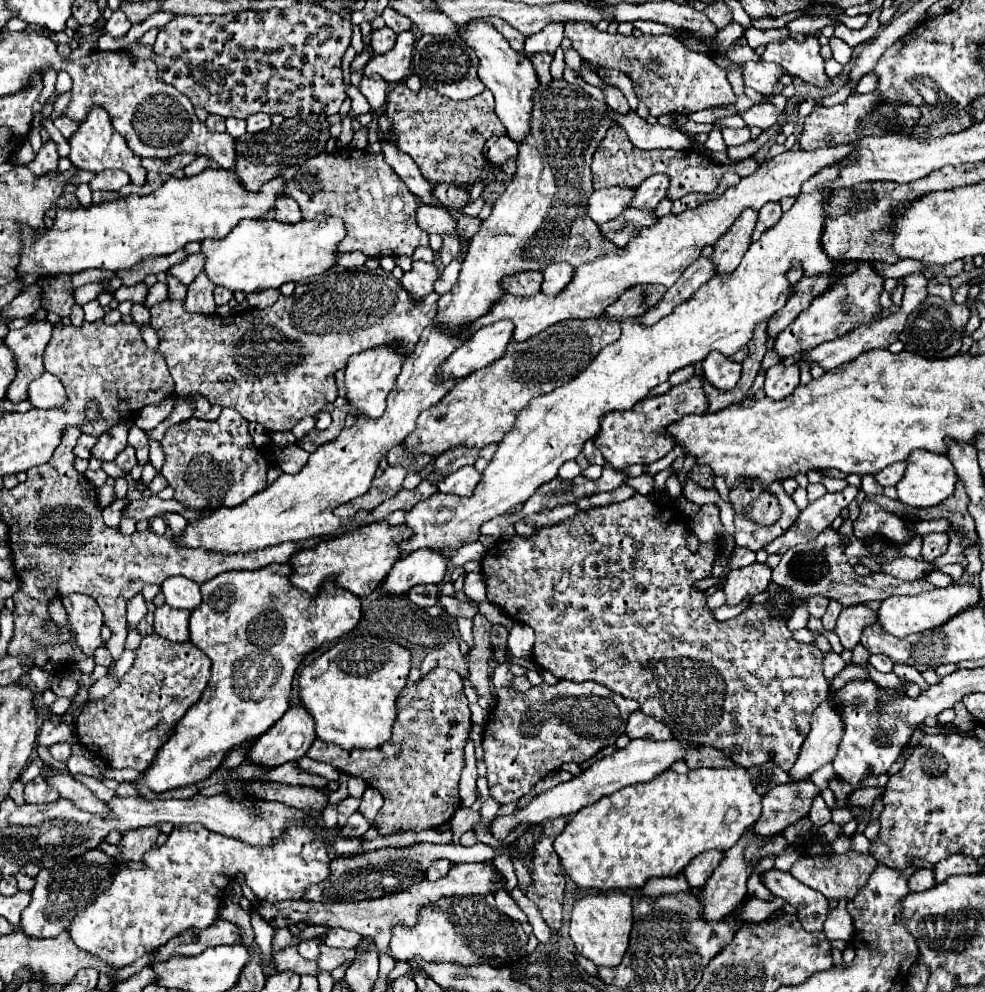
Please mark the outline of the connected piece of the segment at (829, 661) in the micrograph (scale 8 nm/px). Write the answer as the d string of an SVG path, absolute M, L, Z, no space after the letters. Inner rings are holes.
M835 652L825 654L823 670L825 670L825 678L827 678L827 682L831 684L831 682L833 682L833 678L835 678L839 672L843 672L843 670L845 670L845 666L847 666L847 662L845 662L839 654L835 654Z

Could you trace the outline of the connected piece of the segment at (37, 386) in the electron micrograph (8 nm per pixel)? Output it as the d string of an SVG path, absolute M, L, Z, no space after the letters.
M43 372L37 380L33 380L27 394L29 394L29 402L35 408L61 406L61 402L65 400L65 390L63 390L59 378L49 372Z

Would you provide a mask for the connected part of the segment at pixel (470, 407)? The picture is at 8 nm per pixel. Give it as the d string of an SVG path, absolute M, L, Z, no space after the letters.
M603 316L597 320L565 320L549 326L549 330L543 330L537 338L509 342L505 356L493 362L489 370L481 370L481 374L473 374L473 378L463 378L437 406L427 408L417 418L417 428L405 438L403 446L409 448L407 452L411 456L435 456L457 446L483 448L499 442L499 438L513 428L517 410L543 392L543 382L569 382L589 366L601 348L613 344L619 334L617 320Z

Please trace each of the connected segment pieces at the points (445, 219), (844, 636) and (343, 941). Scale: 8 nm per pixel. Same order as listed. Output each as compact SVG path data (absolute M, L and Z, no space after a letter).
M421 204L417 208L417 226L421 226L427 234L445 234L455 232L457 222L449 214L445 214L443 208Z
M863 604L849 606L849 608L841 610L841 614L837 618L835 634L841 638L841 644L847 650L853 650L859 644L861 632L867 626L873 626L875 622L877 622L877 612L875 610L871 610L871 608L863 606Z
M331 928L329 934L325 936L325 944L331 948L357 948L361 936L353 930L345 930L345 928Z

